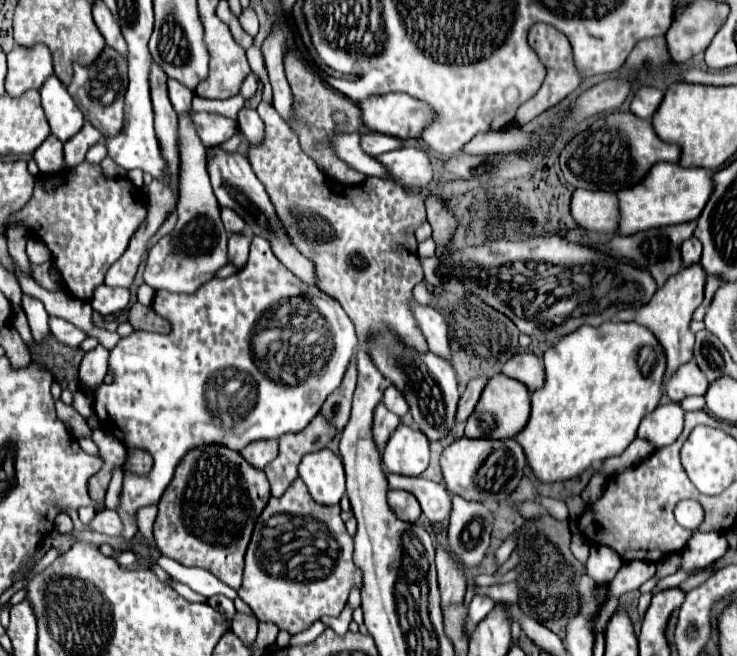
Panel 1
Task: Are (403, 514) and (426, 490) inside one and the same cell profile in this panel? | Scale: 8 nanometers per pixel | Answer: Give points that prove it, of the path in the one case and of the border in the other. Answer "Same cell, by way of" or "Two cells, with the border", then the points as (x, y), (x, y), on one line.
Two cells, with the border (389, 490), (405, 490), (415, 495), (416, 500), (419, 501), (419, 503), (421, 504), (422, 513)

